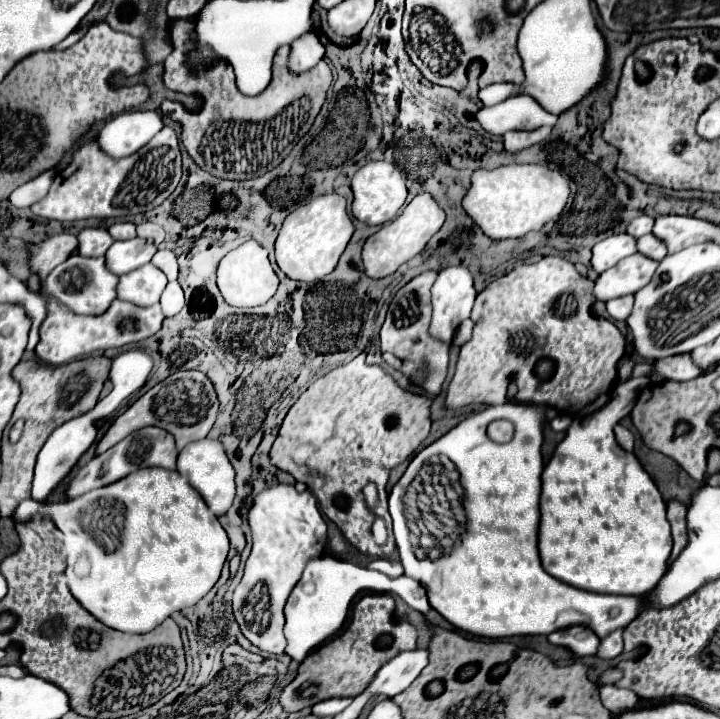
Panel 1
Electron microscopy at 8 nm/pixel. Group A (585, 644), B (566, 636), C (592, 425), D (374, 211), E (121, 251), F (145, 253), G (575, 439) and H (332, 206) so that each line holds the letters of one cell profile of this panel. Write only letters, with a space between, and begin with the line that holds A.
A B
C G
D
E F
H

